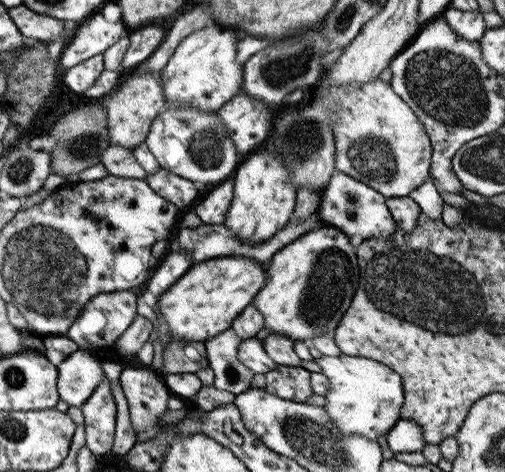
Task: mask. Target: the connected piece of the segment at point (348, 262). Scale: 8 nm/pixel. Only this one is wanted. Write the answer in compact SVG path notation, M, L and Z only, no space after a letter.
M322 225L292 244L277 251L268 264L268 279L257 293L253 304L263 315L264 326L273 333L279 333L294 341L312 340L314 336L331 335L337 328L344 312L350 307L358 287L358 256L350 238L337 228Z

